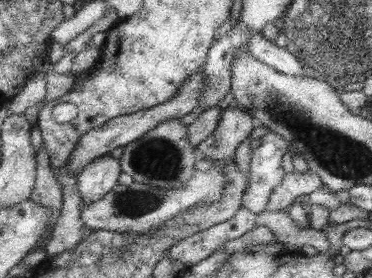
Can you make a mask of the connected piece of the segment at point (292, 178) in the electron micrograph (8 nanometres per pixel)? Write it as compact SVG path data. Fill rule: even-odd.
M310 171L284 173L279 185L273 188L268 197L266 210L287 210L300 195L309 195L323 187L321 180L315 174Z

